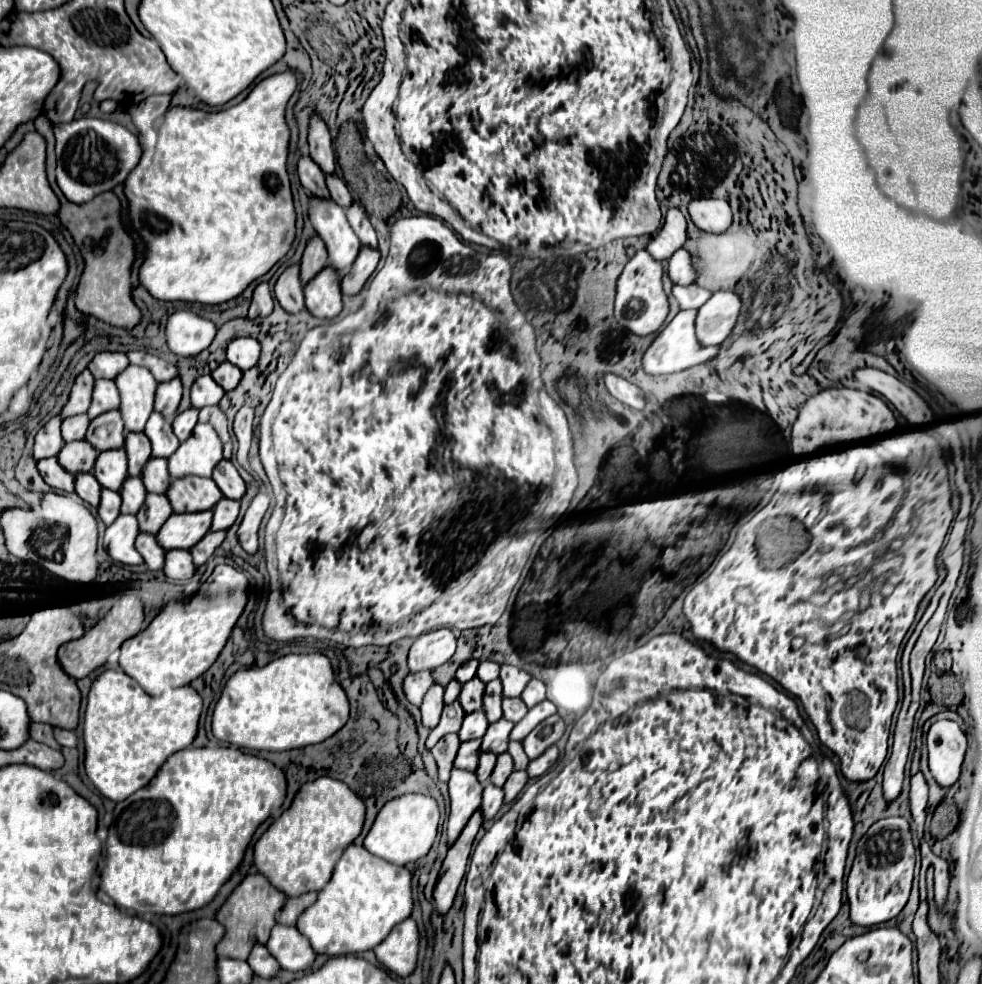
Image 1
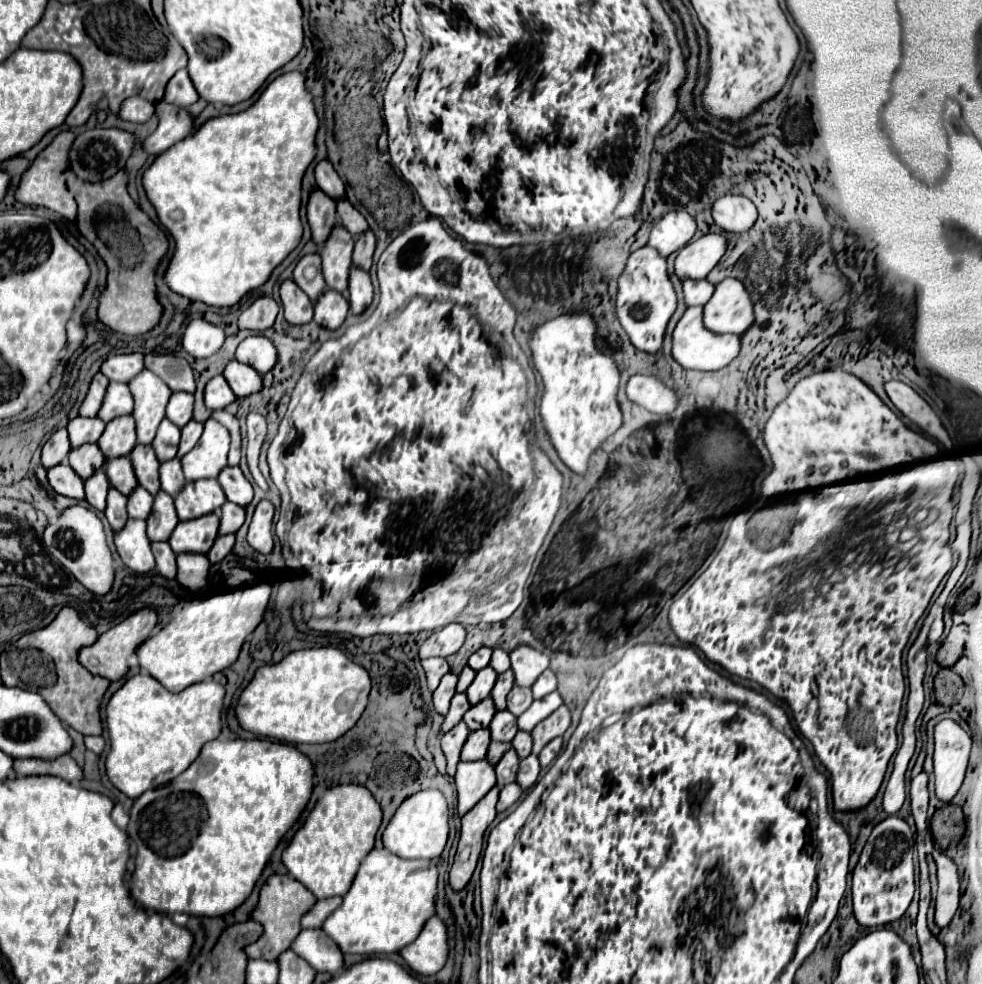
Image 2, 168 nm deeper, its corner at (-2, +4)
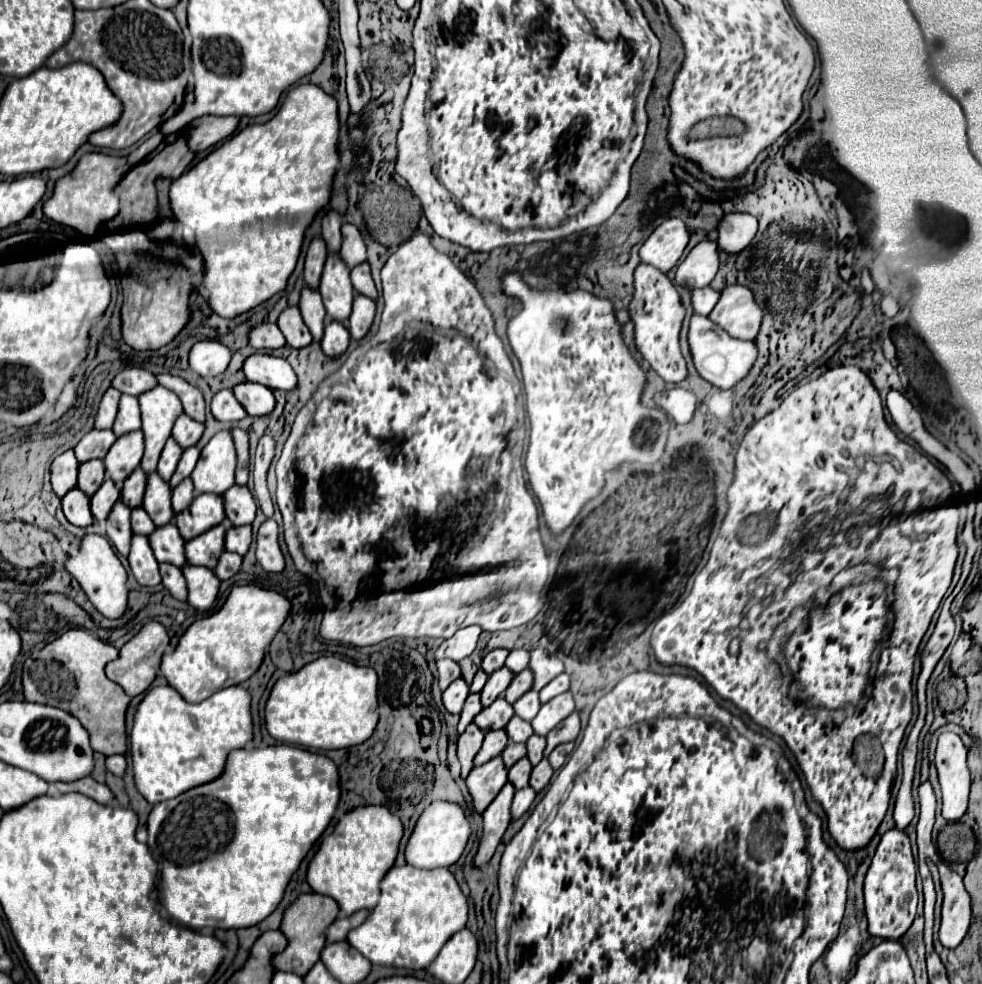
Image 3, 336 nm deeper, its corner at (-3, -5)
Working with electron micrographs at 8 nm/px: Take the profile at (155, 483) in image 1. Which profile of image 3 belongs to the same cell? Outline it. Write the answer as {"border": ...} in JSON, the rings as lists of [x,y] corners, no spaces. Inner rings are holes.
{"border":[[[183,479],[175,489],[173,489],[173,511],[181,513],[189,503],[193,501],[193,481]]]}

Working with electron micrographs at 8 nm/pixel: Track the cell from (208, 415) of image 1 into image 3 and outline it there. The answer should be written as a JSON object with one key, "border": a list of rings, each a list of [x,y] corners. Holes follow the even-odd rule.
{"border":[[[233,429],[233,441],[237,447],[237,485],[247,485],[249,479],[249,435],[243,429]]]}

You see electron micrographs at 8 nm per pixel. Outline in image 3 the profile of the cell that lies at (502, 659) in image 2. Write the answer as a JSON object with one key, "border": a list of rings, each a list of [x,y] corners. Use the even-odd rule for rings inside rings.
{"border":[[[525,649],[511,651],[509,657],[507,657],[507,661],[505,661],[505,665],[509,669],[513,669],[513,673],[519,673],[519,671],[527,669],[529,667],[529,651],[525,651]]]}

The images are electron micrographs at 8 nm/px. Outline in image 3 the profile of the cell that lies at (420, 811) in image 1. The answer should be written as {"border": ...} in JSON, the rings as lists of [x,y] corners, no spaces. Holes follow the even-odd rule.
{"border":[[[433,801],[419,817],[415,831],[407,843],[407,863],[419,869],[435,869],[435,867],[449,867],[459,861],[463,855],[467,841],[471,835],[471,823],[467,813],[461,805],[449,801]]]}

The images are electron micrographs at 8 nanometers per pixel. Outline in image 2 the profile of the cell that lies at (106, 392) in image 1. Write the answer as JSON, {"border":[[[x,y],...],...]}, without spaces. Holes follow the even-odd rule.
{"border":[[[110,382],[108,394],[104,394],[104,402],[100,406],[98,418],[104,422],[110,422],[116,416],[130,414],[132,408],[134,408],[134,402],[132,402],[132,394],[130,394],[128,386],[120,384],[120,382]]]}

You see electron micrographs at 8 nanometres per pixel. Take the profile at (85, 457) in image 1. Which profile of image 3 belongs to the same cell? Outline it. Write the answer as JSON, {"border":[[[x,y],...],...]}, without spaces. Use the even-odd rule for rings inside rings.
{"border":[[[93,459],[93,461],[81,463],[79,465],[79,483],[77,483],[77,487],[85,495],[91,497],[101,487],[103,473],[105,473],[105,467],[103,467],[103,461],[101,459]]]}

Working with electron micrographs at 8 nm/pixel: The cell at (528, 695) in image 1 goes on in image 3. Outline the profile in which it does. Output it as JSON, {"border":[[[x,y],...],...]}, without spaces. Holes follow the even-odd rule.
{"border":[[[561,673],[559,677],[555,677],[551,683],[547,683],[547,685],[539,691],[541,703],[547,703],[549,699],[553,699],[553,697],[559,695],[559,693],[565,693],[567,689],[569,689],[569,675],[567,675],[567,673]]]}

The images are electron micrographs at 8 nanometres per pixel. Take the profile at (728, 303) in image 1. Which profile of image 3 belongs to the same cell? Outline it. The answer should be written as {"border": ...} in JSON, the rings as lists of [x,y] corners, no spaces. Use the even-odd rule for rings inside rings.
{"border":[[[727,285],[709,319],[737,339],[755,339],[759,335],[763,311],[755,295],[745,285]]]}

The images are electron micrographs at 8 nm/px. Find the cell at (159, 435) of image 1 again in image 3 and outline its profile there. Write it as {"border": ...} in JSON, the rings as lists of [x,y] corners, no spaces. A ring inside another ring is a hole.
{"border":[[[169,439],[163,453],[161,453],[159,465],[157,465],[157,473],[161,475],[163,481],[169,481],[171,475],[175,473],[175,467],[177,467],[177,463],[181,459],[181,453],[183,453],[183,449],[177,447],[177,443],[173,439]]]}

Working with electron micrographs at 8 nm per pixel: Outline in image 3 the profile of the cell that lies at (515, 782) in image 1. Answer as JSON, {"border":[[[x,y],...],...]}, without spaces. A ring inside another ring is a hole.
{"border":[[[547,757],[533,769],[533,773],[531,773],[531,785],[537,789],[537,791],[541,791],[543,787],[541,785],[547,785],[549,783],[549,775],[551,775],[551,767],[549,767],[549,763],[547,763]]]}

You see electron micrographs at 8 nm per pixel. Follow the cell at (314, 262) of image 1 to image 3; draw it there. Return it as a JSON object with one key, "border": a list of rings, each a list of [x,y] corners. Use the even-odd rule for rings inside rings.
{"border":[[[305,287],[303,293],[301,293],[299,309],[301,309],[301,315],[303,315],[307,329],[311,331],[313,341],[321,341],[321,335],[323,335],[323,329],[325,329],[325,323],[327,323],[321,295],[317,291],[311,291],[311,289]]]}

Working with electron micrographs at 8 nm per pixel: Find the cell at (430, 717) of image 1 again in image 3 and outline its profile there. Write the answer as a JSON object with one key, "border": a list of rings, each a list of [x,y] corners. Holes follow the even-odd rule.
{"border":[[[455,679],[445,691],[443,691],[443,705],[449,713],[459,713],[465,699],[469,695],[469,685],[463,679]]]}

